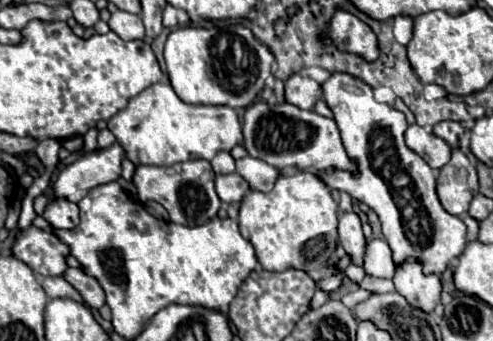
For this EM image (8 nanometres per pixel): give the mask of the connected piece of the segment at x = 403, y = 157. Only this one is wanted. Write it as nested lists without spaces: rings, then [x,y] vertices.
[[[337,71],[331,73],[331,77],[321,83],[321,91],[323,91],[323,99],[325,99],[327,107],[333,111],[333,119],[339,127],[347,155],[357,163],[361,175],[355,179],[355,177],[351,177],[351,173],[335,169],[327,173],[317,171],[317,177],[330,189],[349,193],[353,199],[369,205],[379,215],[381,229],[383,229],[383,235],[393,251],[395,263],[401,263],[407,257],[419,257],[423,261],[425,273],[443,273],[445,267],[449,265],[449,261],[461,255],[461,251],[467,243],[467,231],[465,231],[465,223],[459,217],[449,215],[443,209],[443,205],[439,203],[437,193],[435,193],[433,169],[405,145],[405,139],[403,139],[405,115],[399,109],[389,107],[387,103],[375,101],[373,89],[365,81],[355,79],[349,73],[337,73]]]

